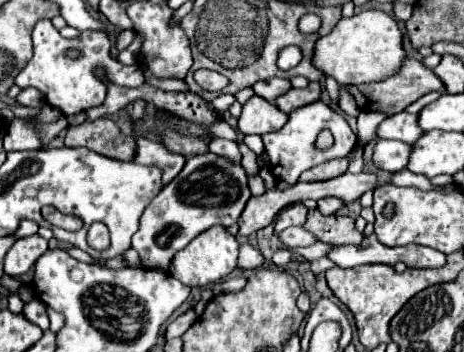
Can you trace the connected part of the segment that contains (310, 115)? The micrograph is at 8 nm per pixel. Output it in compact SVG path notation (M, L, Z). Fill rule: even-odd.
M314 101L306 107L300 107L296 111L292 111L288 115L286 125L280 131L272 131L262 135L266 153L268 153L268 163L270 163L270 171L278 181L284 181L288 185L294 185L300 177L302 171L320 165L328 159L336 159L336 157L346 157L354 145L356 145L356 133L350 129L350 125L346 123L346 119L332 111L326 103L322 101ZM322 129L330 129L334 135L334 145L330 149L318 149L316 147L316 137Z

